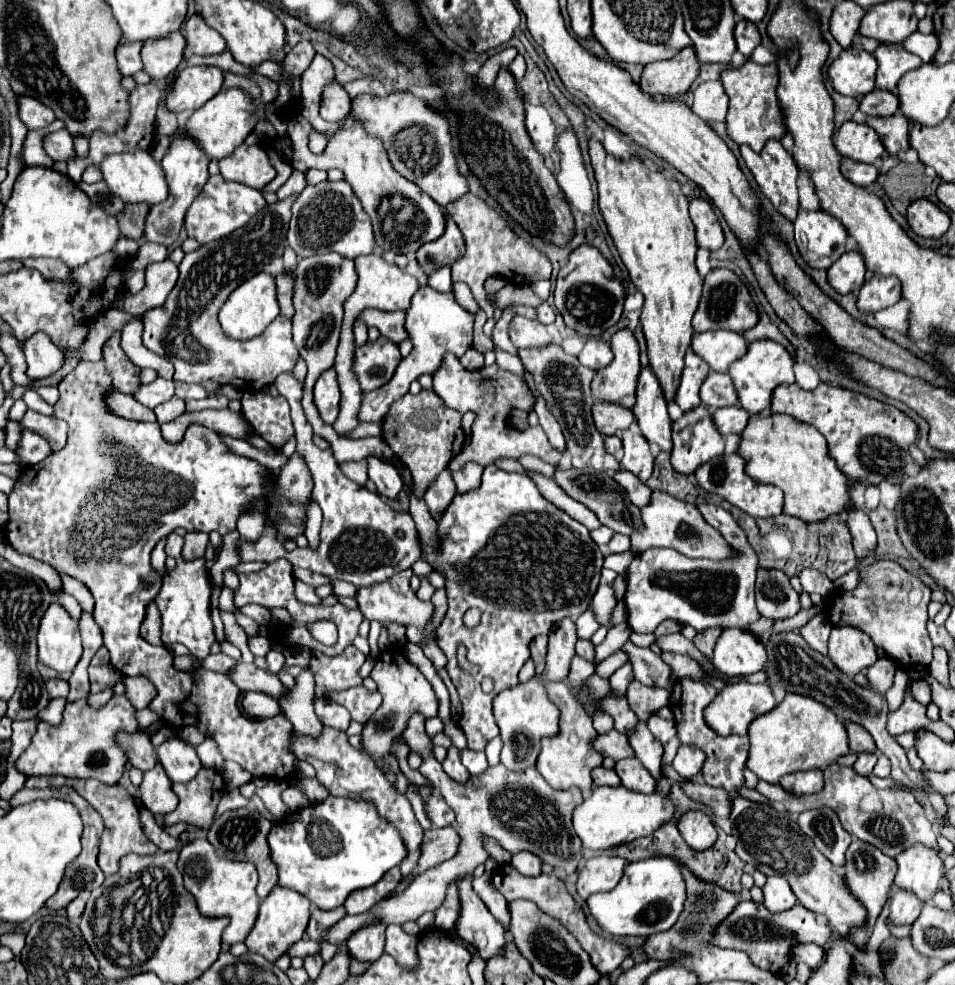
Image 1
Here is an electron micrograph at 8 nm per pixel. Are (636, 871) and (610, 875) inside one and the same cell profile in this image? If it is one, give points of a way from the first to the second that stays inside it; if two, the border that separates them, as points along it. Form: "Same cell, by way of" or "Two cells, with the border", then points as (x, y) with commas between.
Two cells, with the border (586, 899), (593, 894), (613, 890), (621, 881), (621, 878), (623, 878), (628, 863)

